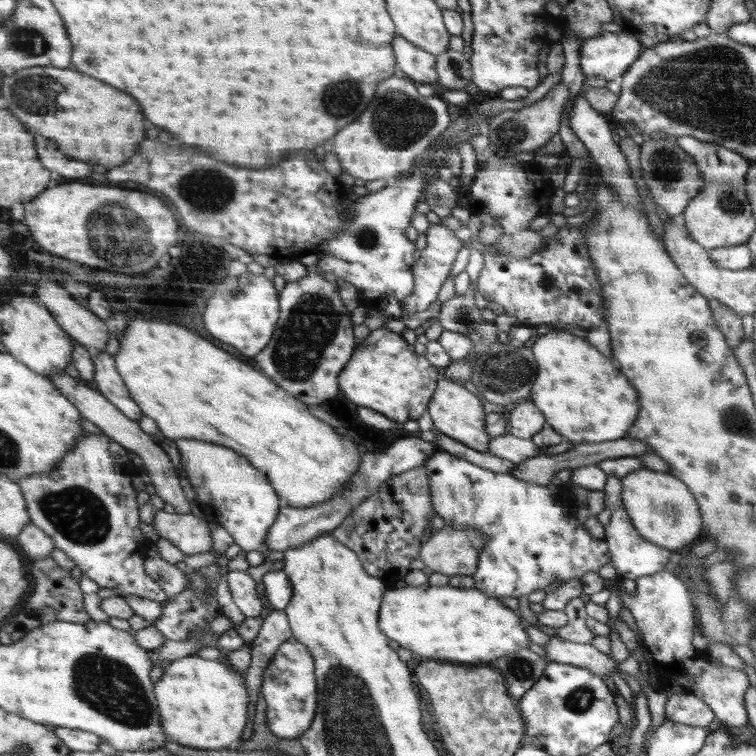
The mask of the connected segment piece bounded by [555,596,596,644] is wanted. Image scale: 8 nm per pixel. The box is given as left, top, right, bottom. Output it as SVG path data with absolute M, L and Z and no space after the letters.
M577 596L573 603L566 608L568 623L558 627L556 637L562 637L567 641L576 641L580 644L591 644L596 639L596 635L587 625L587 614L584 602Z

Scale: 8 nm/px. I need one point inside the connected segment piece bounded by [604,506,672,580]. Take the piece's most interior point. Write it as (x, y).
(633, 557)

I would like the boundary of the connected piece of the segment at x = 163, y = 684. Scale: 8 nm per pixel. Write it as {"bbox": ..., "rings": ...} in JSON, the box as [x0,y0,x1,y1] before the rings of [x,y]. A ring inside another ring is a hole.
{"bbox":[155,655,249,750],"rings":[[[198,655],[180,658],[155,684],[155,692],[162,724],[170,740],[191,748],[221,750],[228,749],[242,736],[248,720],[249,690],[240,674],[236,674],[228,664]]]}

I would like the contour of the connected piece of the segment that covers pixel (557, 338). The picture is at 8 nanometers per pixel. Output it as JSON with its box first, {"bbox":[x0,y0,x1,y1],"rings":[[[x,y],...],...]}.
{"bbox":[531,330,638,443],"rings":[[[564,330],[540,335],[531,350],[538,362],[536,380],[532,385],[532,403],[543,412],[547,425],[575,443],[603,443],[626,434],[638,414],[636,390],[614,368],[600,350],[586,339]]]}

